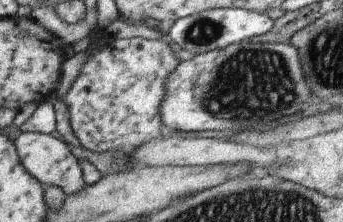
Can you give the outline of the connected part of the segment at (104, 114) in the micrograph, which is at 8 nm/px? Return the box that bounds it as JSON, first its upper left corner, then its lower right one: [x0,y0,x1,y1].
[63,34,179,154]

